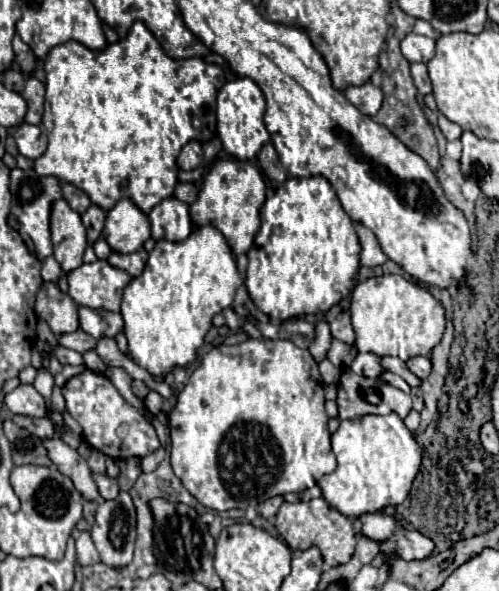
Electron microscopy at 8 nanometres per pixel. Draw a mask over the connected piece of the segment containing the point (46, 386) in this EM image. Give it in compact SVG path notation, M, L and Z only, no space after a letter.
M41 367L38 369L35 381L33 383L36 390L45 398L47 411L52 408L51 398L52 390L54 387L54 376L49 372L48 369Z

